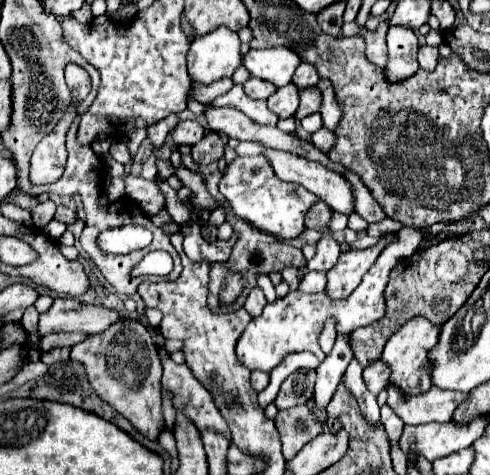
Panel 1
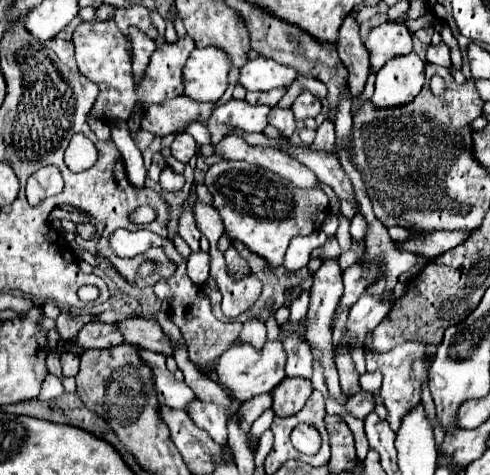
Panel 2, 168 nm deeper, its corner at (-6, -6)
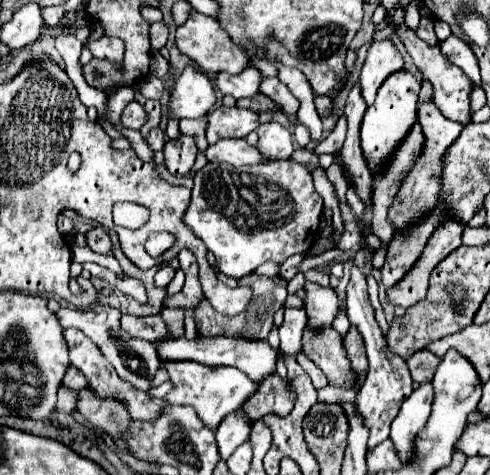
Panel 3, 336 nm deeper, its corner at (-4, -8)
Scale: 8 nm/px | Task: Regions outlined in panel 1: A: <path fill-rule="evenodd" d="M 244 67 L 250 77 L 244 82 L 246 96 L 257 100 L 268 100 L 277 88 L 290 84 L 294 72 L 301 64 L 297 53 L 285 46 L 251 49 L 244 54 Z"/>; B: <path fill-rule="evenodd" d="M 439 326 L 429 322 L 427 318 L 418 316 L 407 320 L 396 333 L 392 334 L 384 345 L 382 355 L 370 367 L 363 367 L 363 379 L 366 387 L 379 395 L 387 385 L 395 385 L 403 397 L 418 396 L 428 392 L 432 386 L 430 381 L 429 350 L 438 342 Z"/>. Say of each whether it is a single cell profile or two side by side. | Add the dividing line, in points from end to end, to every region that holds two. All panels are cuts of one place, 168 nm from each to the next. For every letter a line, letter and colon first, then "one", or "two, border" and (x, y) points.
A: two, border (250, 77), (266, 79), (276, 89)
B: two, border (380, 359), (389, 368), (388, 384)

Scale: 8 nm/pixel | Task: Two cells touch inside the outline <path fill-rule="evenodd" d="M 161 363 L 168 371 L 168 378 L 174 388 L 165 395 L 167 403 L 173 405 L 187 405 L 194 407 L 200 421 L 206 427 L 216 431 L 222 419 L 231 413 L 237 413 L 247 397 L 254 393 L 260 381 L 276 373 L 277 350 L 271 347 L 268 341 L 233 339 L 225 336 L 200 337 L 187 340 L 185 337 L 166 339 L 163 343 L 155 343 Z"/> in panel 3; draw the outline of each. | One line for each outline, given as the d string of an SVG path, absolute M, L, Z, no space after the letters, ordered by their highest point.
M225 336L200 337L187 340L185 337L166 339L163 343L155 343L161 363L174 360L194 360L210 368L232 367L250 378L254 383L260 383L267 376L276 373L277 350L268 341L233 339Z
M174 360L163 362L168 378L174 388L165 395L167 403L194 407L200 421L206 427L216 431L222 419L231 413L237 413L247 397L254 393L259 383L250 381L243 372L232 367L210 368L194 360Z

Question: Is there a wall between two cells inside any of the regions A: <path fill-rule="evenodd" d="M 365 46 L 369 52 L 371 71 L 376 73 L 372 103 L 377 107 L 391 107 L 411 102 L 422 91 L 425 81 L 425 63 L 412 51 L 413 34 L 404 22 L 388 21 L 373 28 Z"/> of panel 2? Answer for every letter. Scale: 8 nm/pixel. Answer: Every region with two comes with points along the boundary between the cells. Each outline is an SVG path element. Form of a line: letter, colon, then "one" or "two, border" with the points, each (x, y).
A: two, border (411, 51), (390, 57), (377, 70), (377, 73)

